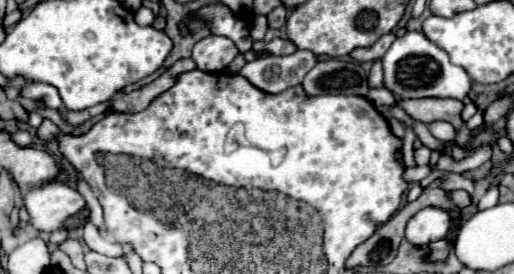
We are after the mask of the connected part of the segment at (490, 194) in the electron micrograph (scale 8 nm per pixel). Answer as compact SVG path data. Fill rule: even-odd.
M492 185L492 187L484 193L484 197L482 197L480 203L476 205L476 209L478 209L478 211L490 209L490 207L494 207L496 203L498 203L498 185Z

